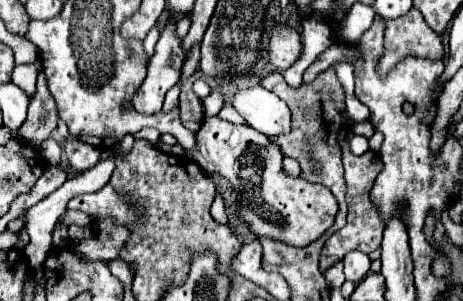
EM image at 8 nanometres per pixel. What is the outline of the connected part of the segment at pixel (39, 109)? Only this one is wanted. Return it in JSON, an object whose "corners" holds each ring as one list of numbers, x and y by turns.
{"corners":[[40,71,36,81,36,93,30,97,28,117,18,131,18,137,24,137,32,147,40,147,40,143,50,137,56,125,58,125,58,111,46,87,44,71]]}

